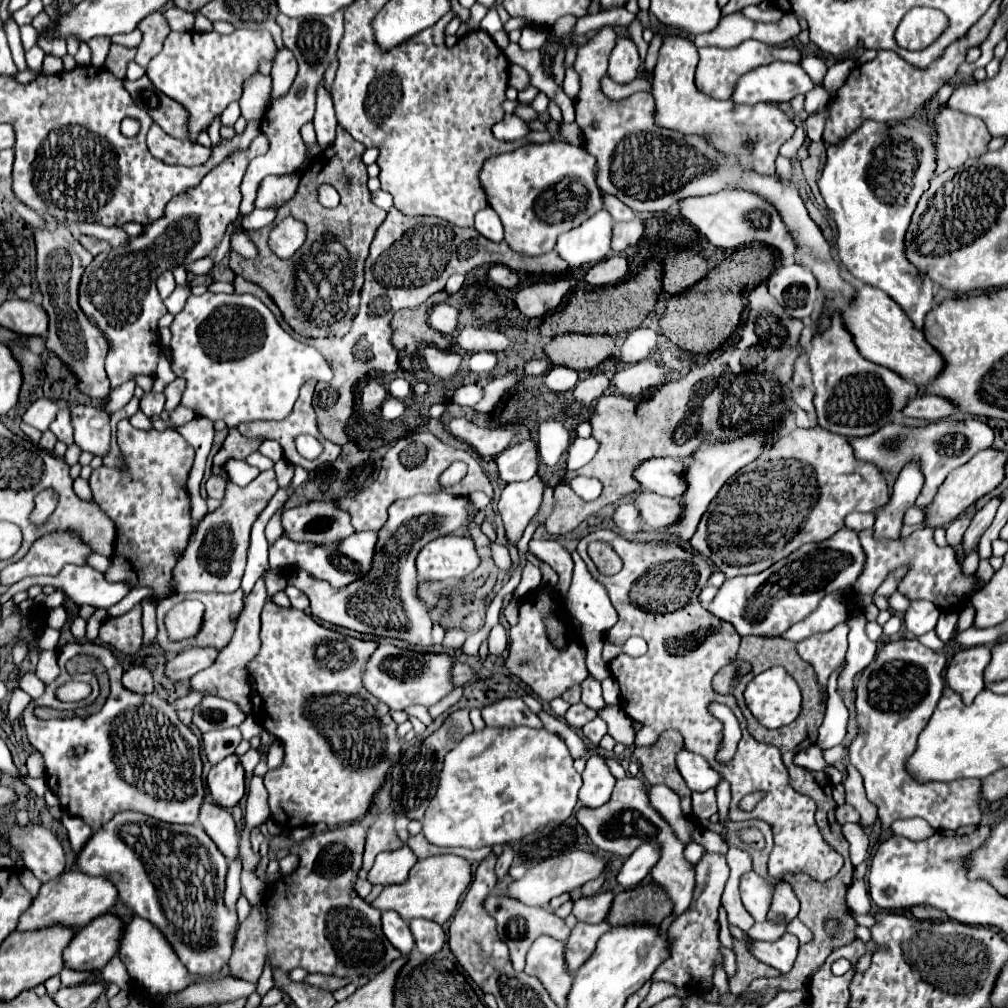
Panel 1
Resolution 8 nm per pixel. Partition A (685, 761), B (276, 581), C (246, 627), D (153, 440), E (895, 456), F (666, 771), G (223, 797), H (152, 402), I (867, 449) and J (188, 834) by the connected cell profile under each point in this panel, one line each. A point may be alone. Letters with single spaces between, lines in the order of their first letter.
A
B
C
D
E I
F
G
H
J

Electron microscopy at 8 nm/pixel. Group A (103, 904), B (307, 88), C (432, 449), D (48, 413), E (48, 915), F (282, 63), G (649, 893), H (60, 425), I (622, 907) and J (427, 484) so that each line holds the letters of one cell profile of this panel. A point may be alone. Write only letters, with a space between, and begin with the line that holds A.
A E
B
C J
D
F
G I
H

